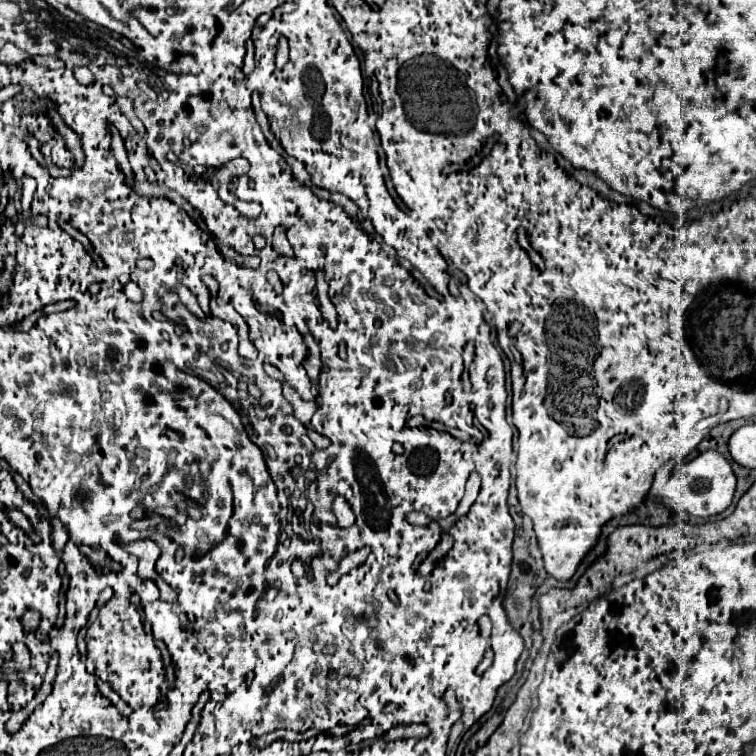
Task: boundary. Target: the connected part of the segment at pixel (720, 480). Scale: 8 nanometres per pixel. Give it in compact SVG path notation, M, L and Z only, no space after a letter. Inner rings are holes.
M710 449L710 451L702 451L692 461L678 465L672 473L670 487L672 489L668 490L667 497L662 499L668 509L674 512L678 507L696 517L710 517L710 515L722 513L730 505L736 489L736 477L732 473L730 463L718 451Z

